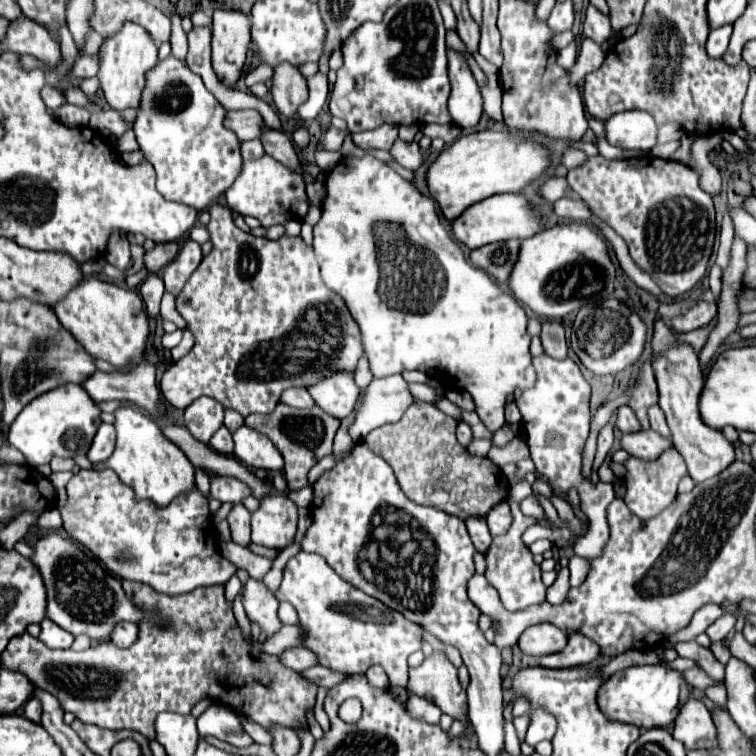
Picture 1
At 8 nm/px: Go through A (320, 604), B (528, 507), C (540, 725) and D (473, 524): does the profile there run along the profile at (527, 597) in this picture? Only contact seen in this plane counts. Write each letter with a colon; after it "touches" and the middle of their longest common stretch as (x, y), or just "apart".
A: apart
B: touches (522, 510)
C: apart
D: touches (489, 546)

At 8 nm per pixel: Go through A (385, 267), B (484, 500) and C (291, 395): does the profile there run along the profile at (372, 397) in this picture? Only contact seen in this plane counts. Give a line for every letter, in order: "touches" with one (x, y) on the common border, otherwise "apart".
A: touches (388, 375)
B: touches (396, 421)
C: apart

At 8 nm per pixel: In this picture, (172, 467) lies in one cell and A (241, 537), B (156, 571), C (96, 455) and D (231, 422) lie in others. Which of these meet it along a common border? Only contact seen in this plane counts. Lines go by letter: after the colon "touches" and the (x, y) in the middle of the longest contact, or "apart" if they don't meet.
A: apart
B: touches (133, 488)
C: touches (113, 446)
D: apart

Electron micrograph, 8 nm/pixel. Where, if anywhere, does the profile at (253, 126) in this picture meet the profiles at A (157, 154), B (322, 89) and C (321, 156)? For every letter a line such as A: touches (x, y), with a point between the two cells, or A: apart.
A: touches (229, 128)
B: apart
C: apart

